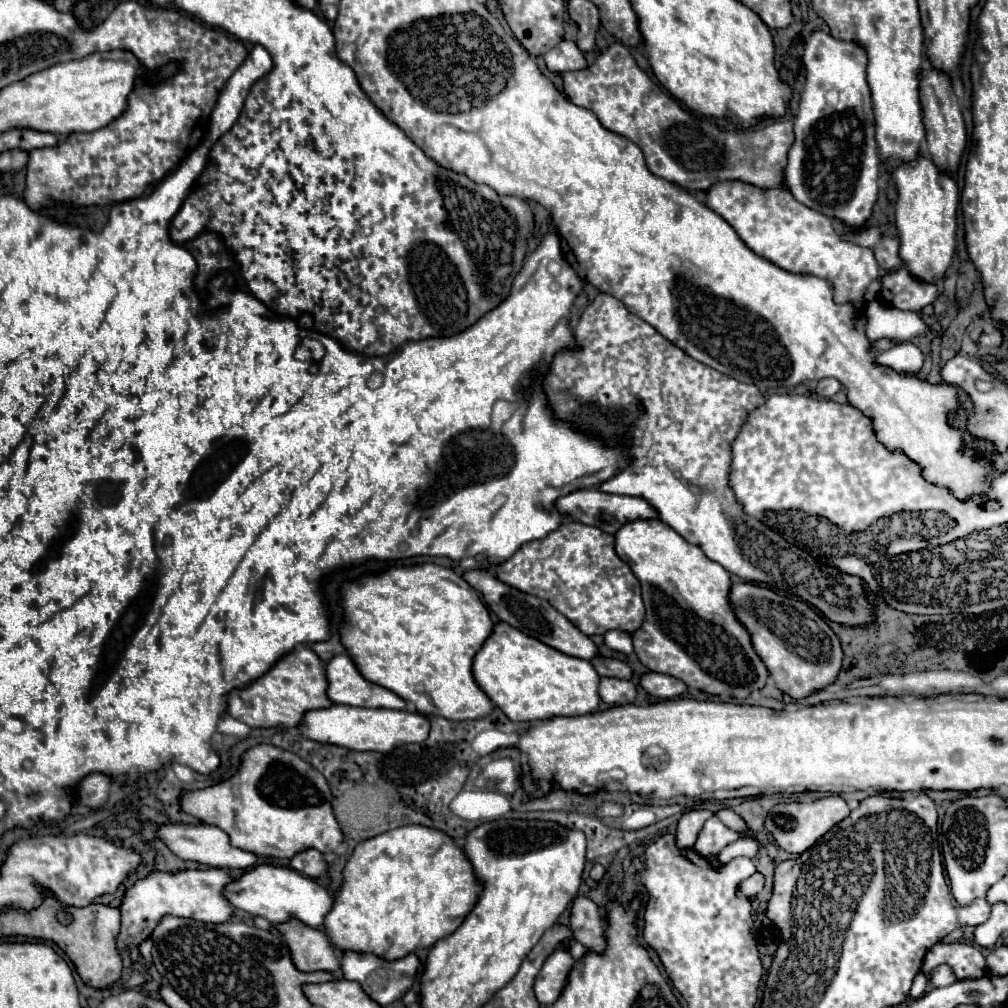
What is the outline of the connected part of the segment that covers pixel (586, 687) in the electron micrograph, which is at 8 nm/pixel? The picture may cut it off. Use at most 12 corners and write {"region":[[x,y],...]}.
{"region":[[507,622],[475,654],[513,722],[591,714],[599,674]]}

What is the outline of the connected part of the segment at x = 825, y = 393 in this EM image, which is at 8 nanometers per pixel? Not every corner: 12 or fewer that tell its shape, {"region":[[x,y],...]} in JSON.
{"region":[[835,378],[819,380],[815,394],[831,398],[843,386]]}

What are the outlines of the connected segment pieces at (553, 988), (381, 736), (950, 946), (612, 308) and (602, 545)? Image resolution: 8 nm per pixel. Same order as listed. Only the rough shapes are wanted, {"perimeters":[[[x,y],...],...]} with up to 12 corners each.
{"perimeters":[[[565,948],[547,956],[535,996],[551,1006],[575,960]],[[307,710],[301,736],[349,750],[423,742],[429,720],[405,710]],[[961,942],[935,944],[923,974],[949,964],[957,978],[987,974],[981,950]],[[599,292],[541,390],[741,580],[873,620],[861,580],[745,514],[731,444],[765,404]],[[565,520],[497,566],[587,636],[633,634],[641,586],[615,538]]]}

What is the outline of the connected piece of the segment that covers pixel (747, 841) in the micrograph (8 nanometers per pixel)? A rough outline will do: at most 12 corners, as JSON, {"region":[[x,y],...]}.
{"region":[[747,832],[717,854],[727,864],[737,856],[755,858],[759,840]]}

